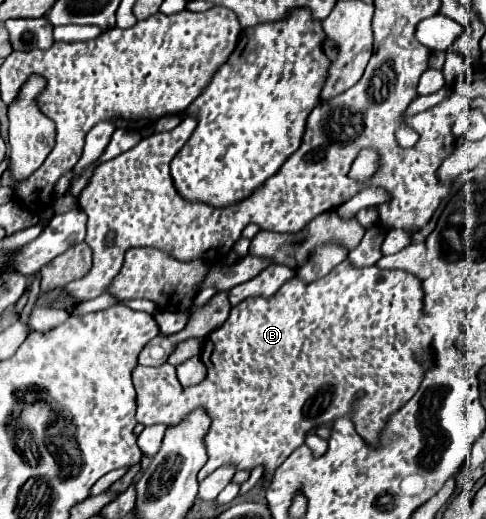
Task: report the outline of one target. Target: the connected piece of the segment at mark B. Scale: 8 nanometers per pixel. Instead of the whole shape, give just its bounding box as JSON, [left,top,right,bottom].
[133,259,433,487]

